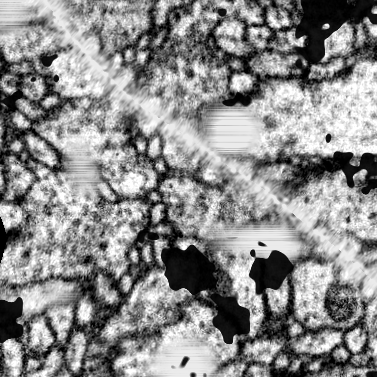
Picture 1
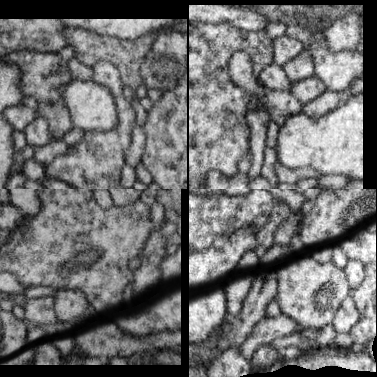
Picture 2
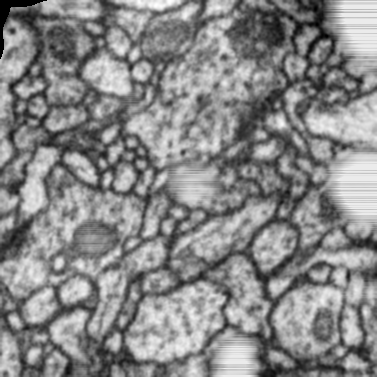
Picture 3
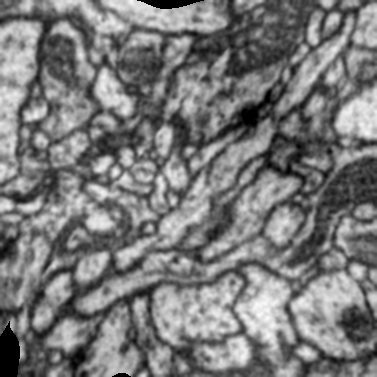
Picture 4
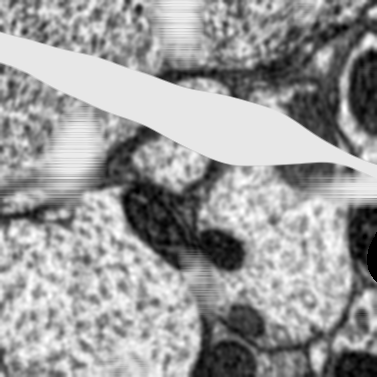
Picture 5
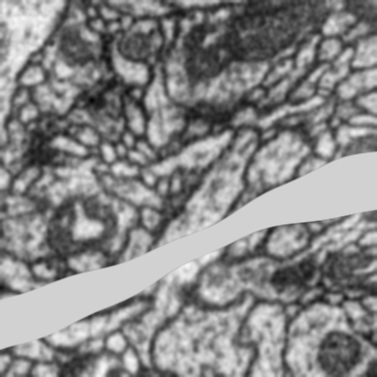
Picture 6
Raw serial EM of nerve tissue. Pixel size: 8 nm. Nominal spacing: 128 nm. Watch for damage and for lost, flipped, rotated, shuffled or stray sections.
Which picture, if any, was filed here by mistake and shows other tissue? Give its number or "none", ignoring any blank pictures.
5

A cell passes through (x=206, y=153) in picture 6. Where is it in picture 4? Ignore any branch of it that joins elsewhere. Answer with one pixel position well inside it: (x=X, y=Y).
(x=143, y=165)

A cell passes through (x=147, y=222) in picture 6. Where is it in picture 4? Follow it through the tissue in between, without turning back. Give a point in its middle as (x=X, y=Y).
(x=158, y=200)

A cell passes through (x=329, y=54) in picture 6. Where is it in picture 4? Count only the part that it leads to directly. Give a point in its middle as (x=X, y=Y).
(x=332, y=25)

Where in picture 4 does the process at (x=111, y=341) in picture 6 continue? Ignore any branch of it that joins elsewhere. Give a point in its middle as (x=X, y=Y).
(x=64, y=333)

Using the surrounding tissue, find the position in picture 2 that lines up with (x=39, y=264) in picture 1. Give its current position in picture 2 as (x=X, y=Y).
(x=35, y=260)

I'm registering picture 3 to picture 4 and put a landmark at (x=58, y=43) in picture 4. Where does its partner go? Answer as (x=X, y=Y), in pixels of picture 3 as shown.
(x=70, y=30)

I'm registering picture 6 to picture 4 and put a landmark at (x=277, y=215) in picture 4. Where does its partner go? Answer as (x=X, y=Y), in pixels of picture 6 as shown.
(x=277, y=235)

